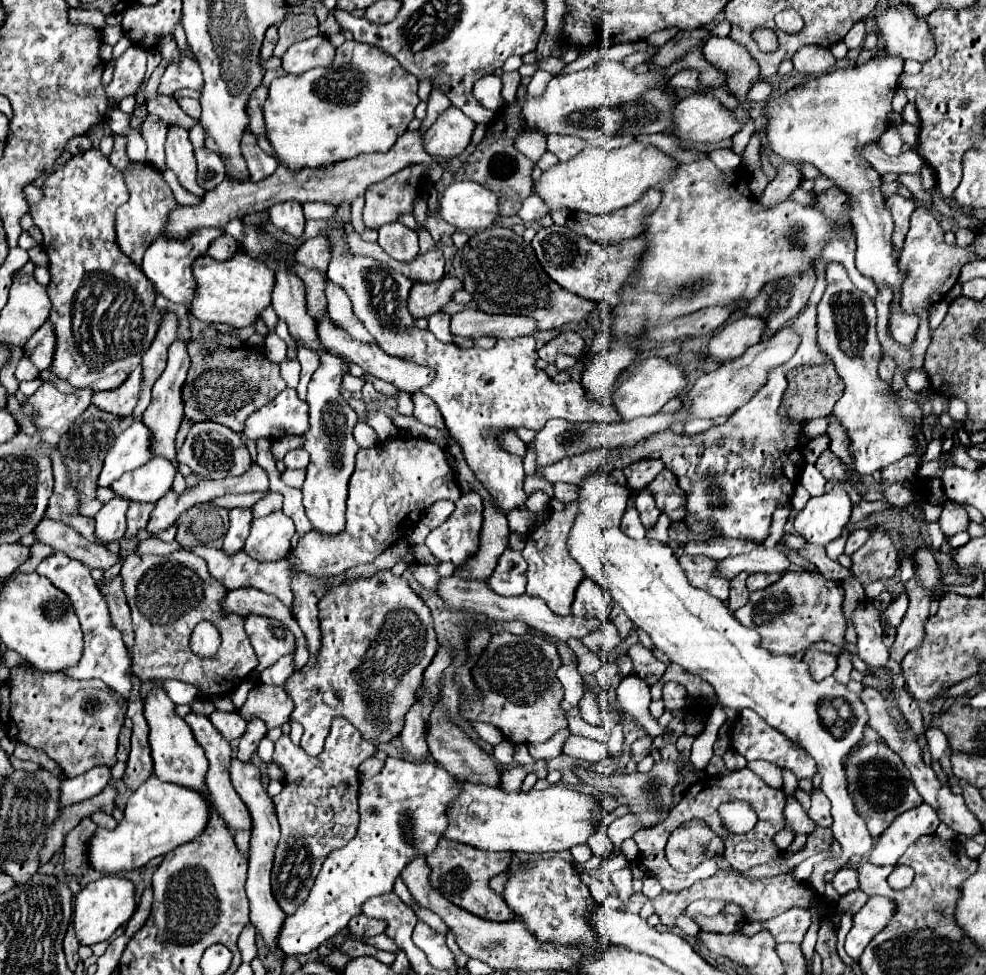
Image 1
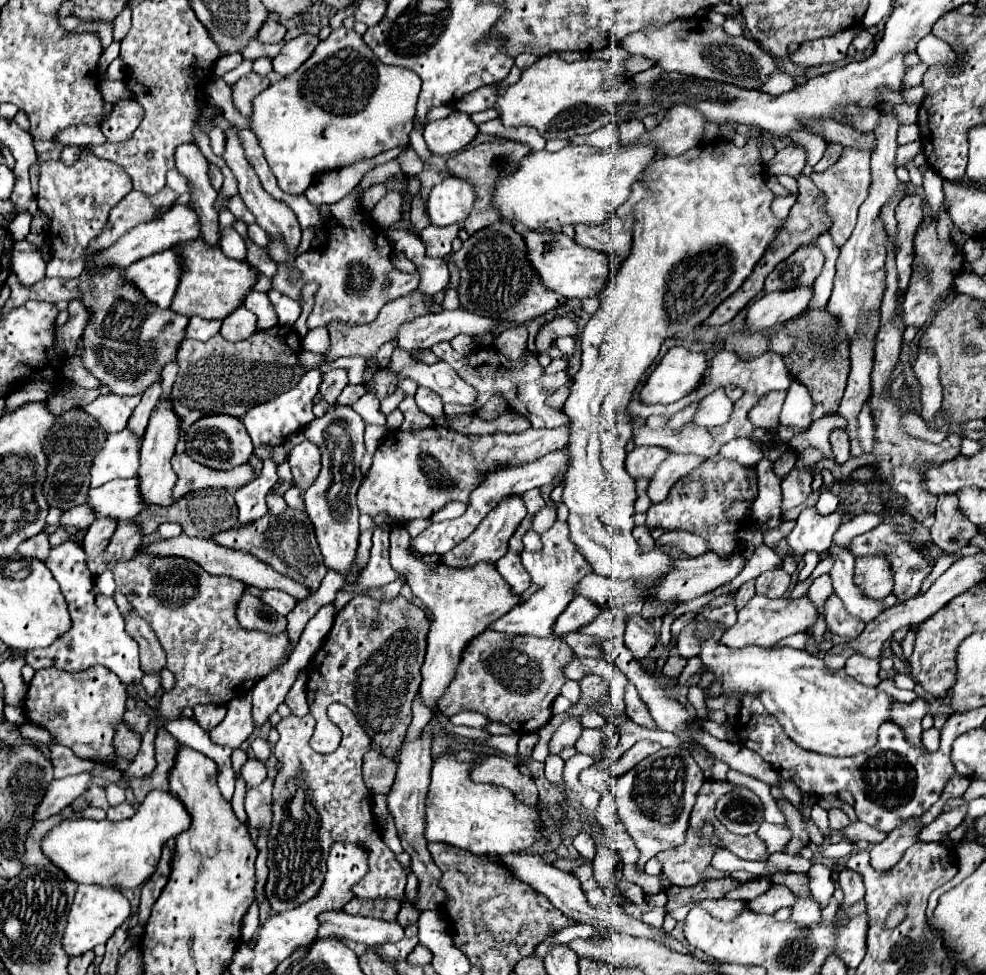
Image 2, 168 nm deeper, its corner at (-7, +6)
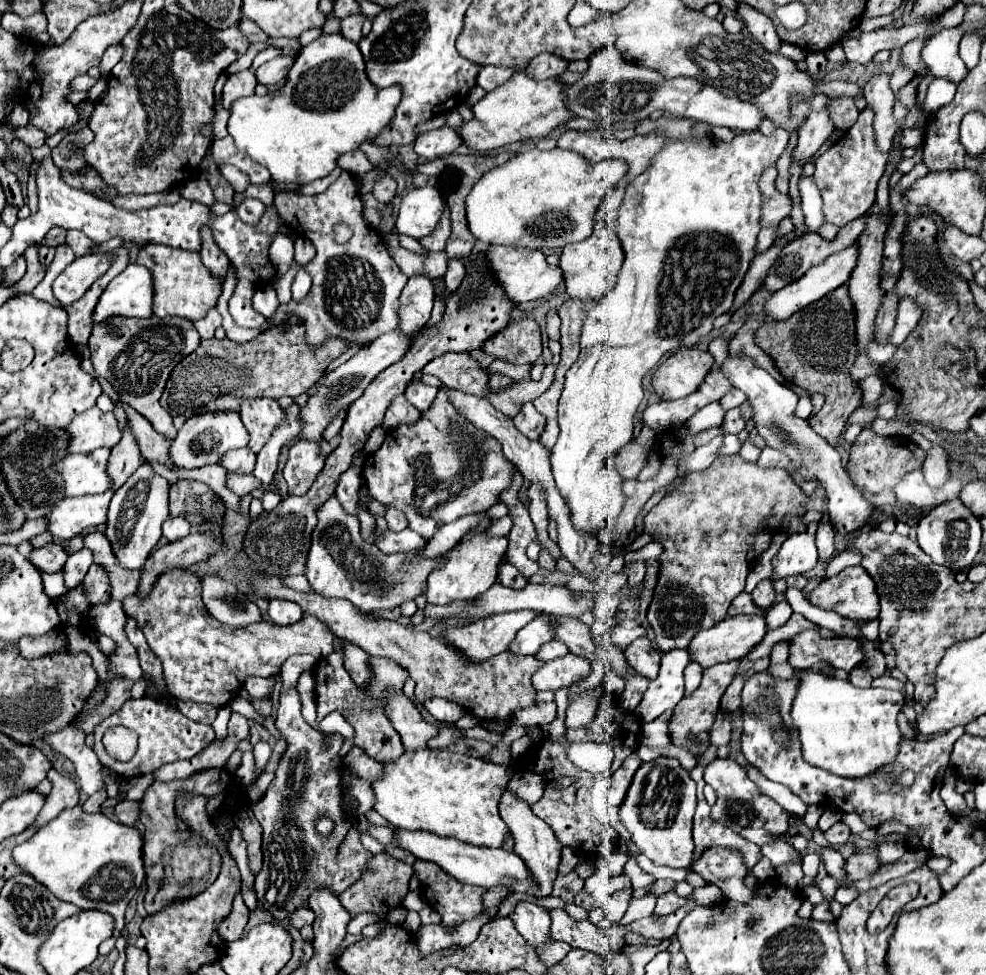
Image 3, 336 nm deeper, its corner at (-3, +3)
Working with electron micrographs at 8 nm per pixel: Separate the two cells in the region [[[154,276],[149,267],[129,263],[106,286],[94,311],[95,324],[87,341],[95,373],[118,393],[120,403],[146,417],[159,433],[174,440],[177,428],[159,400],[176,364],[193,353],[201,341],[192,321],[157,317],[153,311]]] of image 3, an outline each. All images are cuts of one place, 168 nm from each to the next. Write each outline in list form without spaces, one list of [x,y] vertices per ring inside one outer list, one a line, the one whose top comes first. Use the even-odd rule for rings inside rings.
[[[129,263],[102,292],[94,320],[98,323],[113,316],[152,317],[153,303],[154,276],[149,267]]]
[[[113,316],[94,324],[87,341],[95,373],[118,393],[120,403],[146,417],[159,433],[174,440],[177,428],[159,400],[176,364],[193,353],[201,341],[192,321],[183,317],[134,318]]]

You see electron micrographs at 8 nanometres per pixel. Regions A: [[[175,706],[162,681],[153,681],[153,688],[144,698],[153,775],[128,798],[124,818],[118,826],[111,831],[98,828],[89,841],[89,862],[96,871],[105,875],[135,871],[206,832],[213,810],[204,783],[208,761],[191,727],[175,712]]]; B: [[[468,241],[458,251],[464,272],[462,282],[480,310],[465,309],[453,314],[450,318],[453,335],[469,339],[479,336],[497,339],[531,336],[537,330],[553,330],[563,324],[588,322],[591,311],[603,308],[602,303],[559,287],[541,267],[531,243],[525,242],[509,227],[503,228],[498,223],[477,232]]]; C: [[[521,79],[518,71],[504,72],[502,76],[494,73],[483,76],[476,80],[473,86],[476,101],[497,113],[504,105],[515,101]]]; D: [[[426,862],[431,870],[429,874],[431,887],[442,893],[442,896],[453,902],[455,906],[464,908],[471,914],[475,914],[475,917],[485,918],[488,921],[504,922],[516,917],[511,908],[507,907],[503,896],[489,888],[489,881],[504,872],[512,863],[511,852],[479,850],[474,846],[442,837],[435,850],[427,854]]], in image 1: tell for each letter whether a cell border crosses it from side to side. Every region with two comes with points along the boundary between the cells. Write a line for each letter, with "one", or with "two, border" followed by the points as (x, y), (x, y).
A: two, border (153, 775), (164, 781), (172, 781), (206, 793)
B: two, border (480, 310), (488, 313), (520, 314), (532, 317), (539, 330)
C: two, border (500, 76), (500, 95), (504, 104)
D: one

